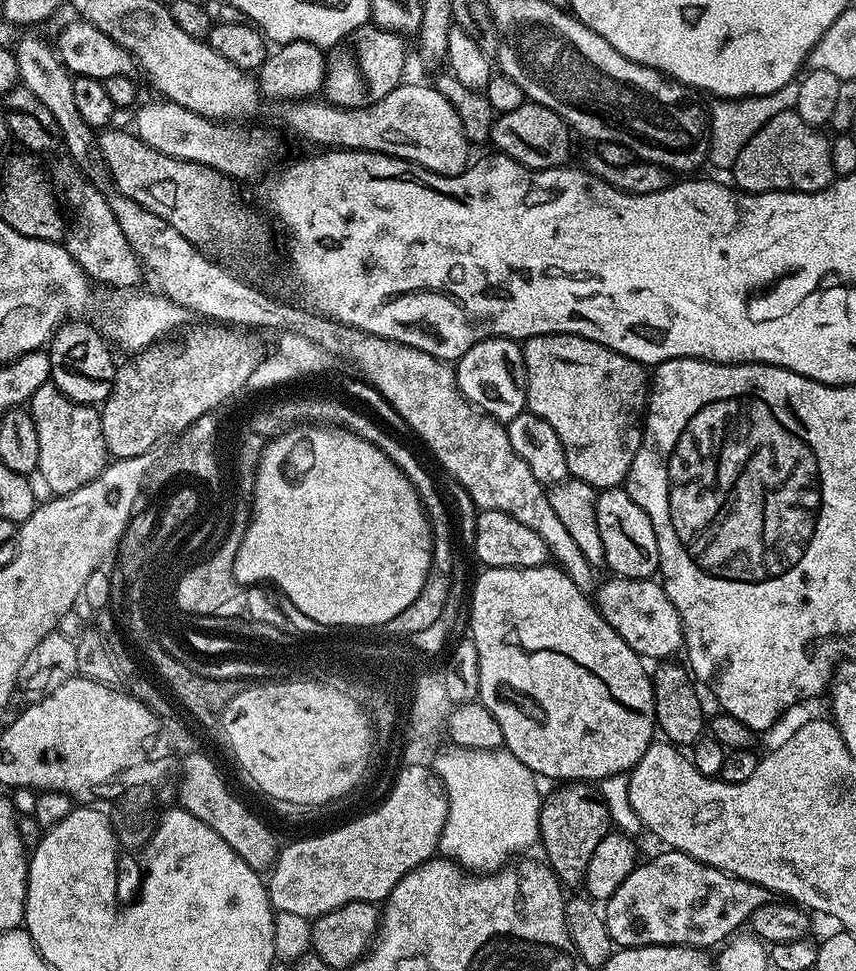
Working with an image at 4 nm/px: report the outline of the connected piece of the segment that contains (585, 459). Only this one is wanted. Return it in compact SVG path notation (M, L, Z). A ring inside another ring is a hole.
M531 336L523 341L524 350L524 373L526 374L525 390L528 391L527 411L538 414L538 418L544 418L554 429L554 434L558 434L558 442L562 442L562 450L566 450L566 466L571 479L581 480L597 490L605 488L618 488L627 481L628 471L634 462L634 454L638 454L638 446L642 435L642 425L646 415L646 405L648 403L648 393L650 391L650 376L645 365L639 364L637 360L626 358L590 338L581 336Z

